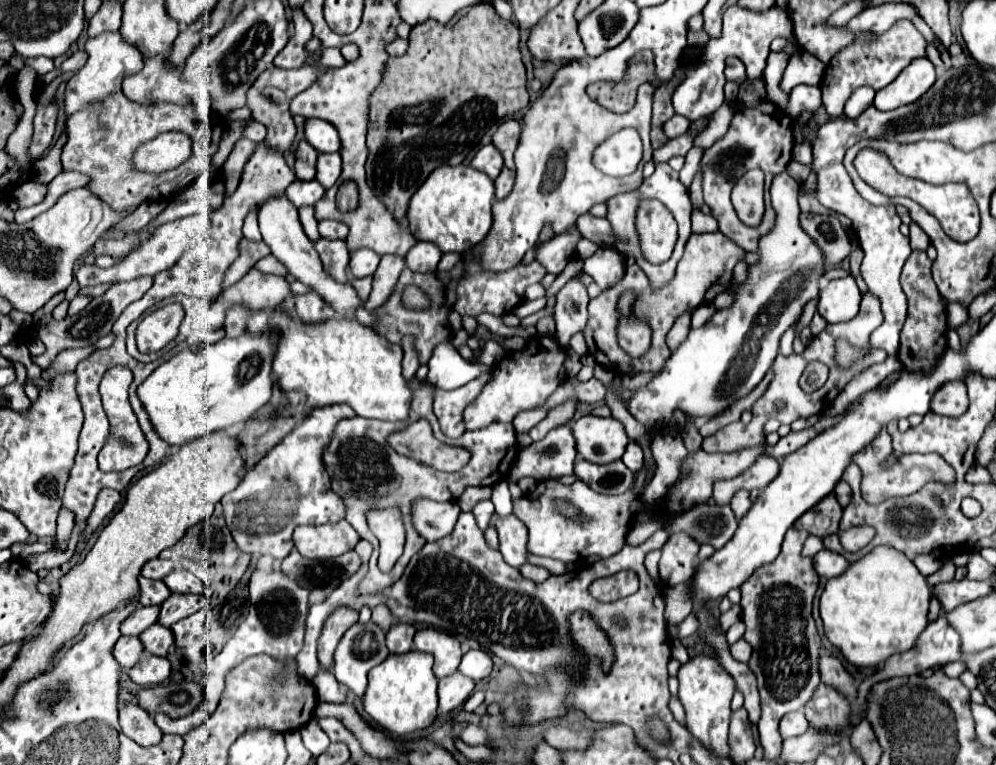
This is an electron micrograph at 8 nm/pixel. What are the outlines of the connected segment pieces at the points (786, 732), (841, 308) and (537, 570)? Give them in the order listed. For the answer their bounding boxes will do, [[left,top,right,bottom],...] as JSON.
[[780,712,810,738],[818,276,860,322],[524,564,550,582]]

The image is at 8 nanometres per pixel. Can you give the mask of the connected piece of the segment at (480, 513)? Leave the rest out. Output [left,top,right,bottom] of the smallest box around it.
[472,500,494,532]

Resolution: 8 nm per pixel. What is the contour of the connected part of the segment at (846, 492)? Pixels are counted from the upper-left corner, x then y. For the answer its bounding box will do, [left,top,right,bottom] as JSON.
[834,480,852,508]

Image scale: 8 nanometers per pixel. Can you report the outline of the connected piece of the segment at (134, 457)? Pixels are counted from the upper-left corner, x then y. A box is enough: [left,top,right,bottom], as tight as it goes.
[98,366,148,472]

